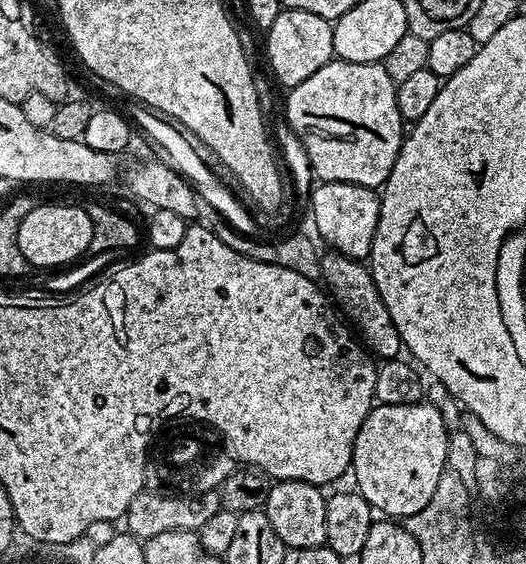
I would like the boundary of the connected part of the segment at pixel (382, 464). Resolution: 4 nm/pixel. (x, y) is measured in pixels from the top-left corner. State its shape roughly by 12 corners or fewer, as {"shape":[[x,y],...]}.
{"shape":[[430,401],[372,405],[350,469],[405,520],[437,492],[449,427]]}

